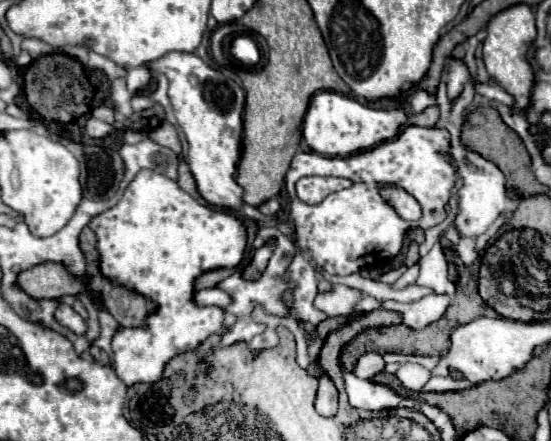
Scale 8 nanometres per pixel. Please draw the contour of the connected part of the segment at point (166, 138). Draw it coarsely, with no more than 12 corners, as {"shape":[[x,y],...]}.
{"shape":[[163,122],[149,134],[153,142],[167,148],[181,148],[177,132]]}

